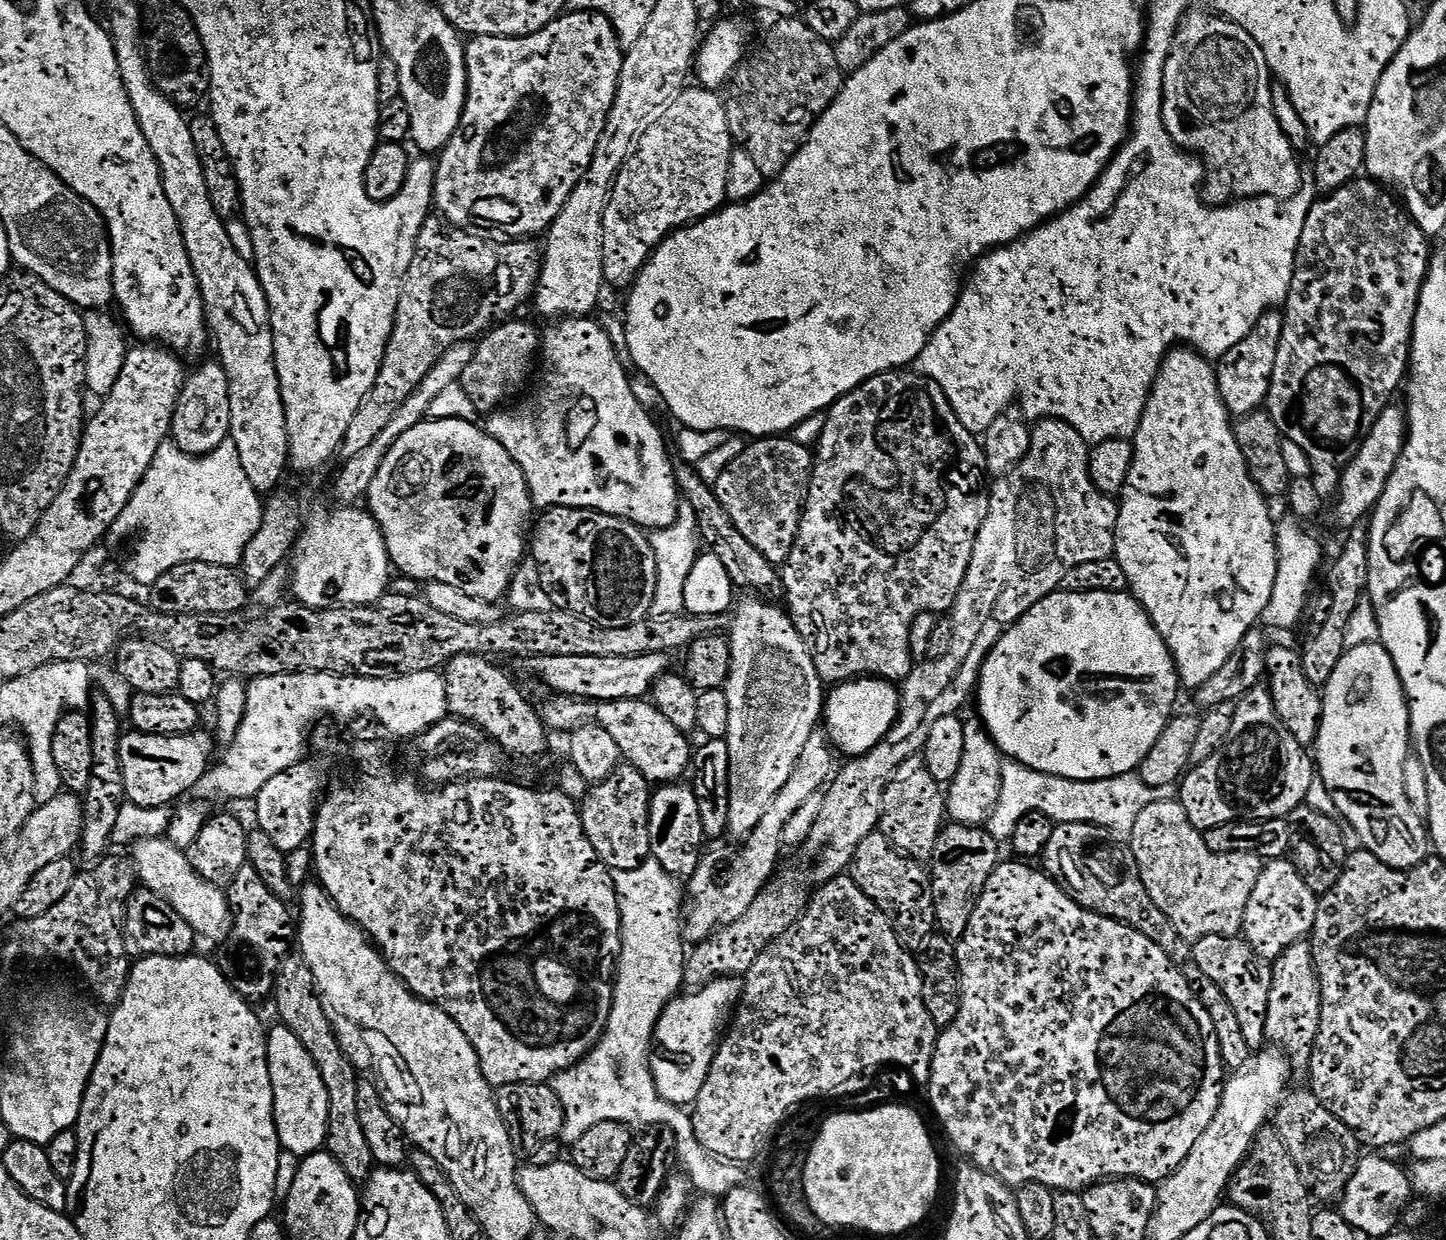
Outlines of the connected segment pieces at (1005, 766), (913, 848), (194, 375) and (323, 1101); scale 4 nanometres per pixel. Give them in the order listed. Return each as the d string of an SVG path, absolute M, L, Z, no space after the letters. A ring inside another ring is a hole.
M1003 759L998 766L997 800L984 828L998 842L1007 841L1011 830L1030 811L1046 816L1054 824L1089 824L1102 830L1129 831L1137 813L1154 800L1165 799L1162 788L1146 786L1135 771L1112 779L1070 780L1035 771L1015 760ZM1108 828L1108 829L1104 829Z
M918 758L904 761L893 772L880 796L878 830L895 850L908 856L928 854L946 818L946 798L940 790L940 784Z
M219 362L204 364L187 373L182 390L178 394L178 402L174 406L172 427L170 429L171 443L181 452L197 458L205 456L223 440L229 439L230 403L227 393L226 371Z
M279 1022L273 1024L273 1028L267 1029L266 1035L270 1086L274 1090L274 1122L278 1130L281 1149L285 1153L293 1152L296 1158L303 1158L309 1156L311 1152L321 1151L328 1139L326 1086L306 1046L298 1042L298 1038L285 1024Z

